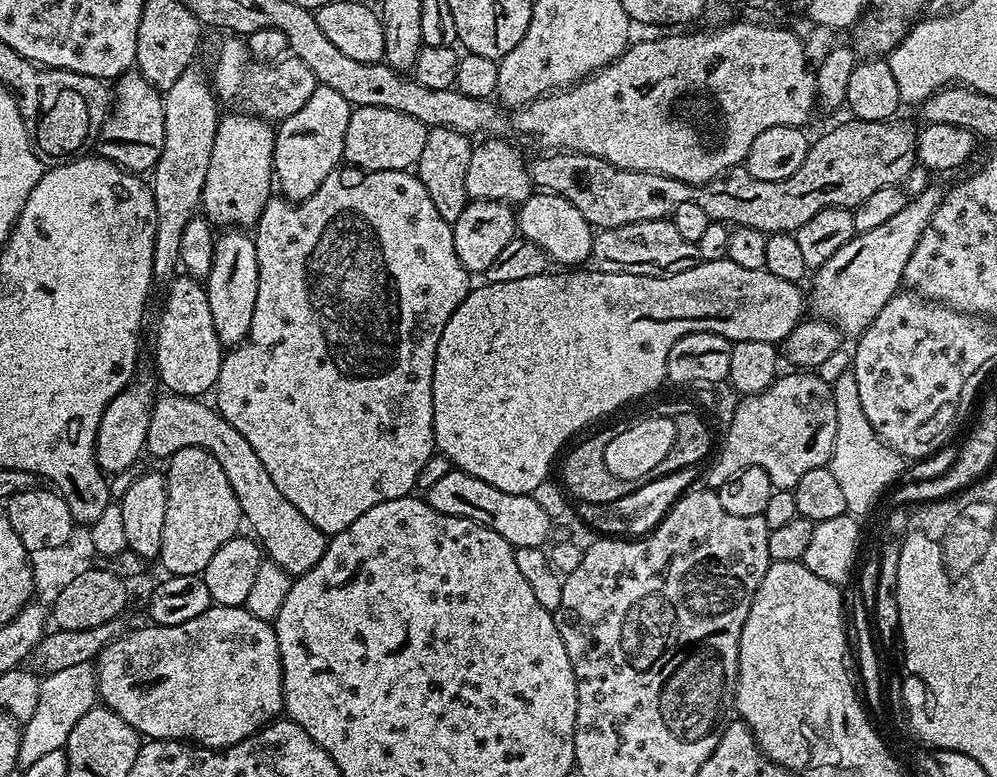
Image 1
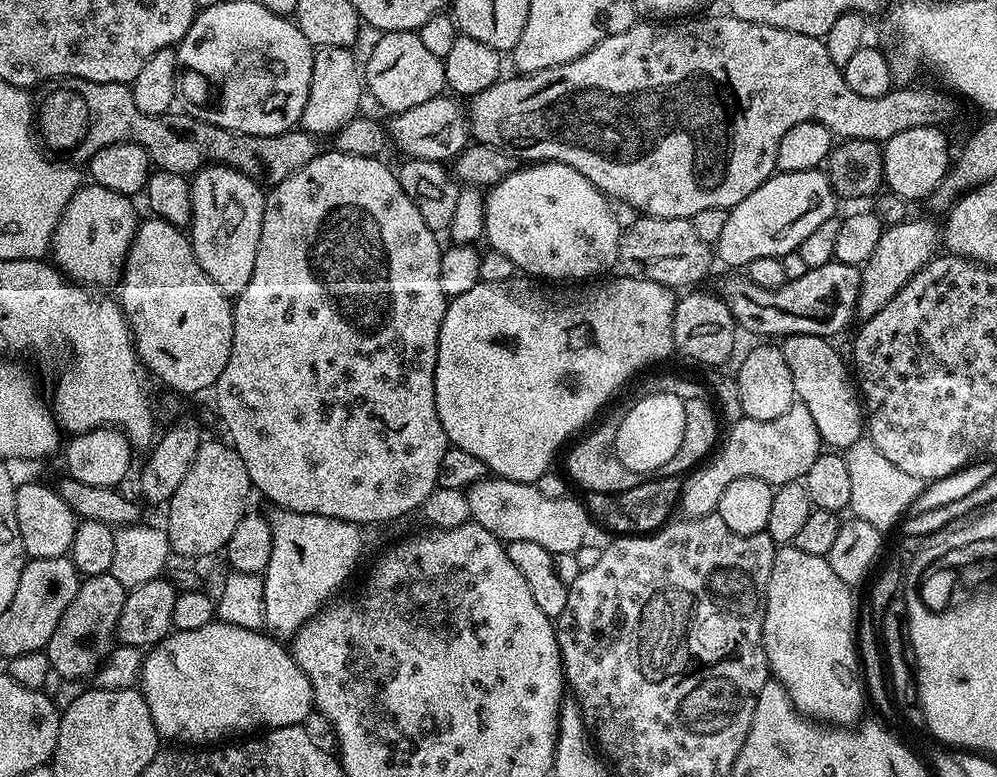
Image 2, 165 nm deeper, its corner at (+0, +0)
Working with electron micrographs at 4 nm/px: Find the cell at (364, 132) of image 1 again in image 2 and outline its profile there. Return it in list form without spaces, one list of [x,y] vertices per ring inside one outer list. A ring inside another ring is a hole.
[[[448,94],[430,98],[430,102],[422,102],[419,106],[410,106],[410,110],[395,113],[391,117],[390,140],[405,153],[405,157],[413,160],[455,161],[456,157],[470,143],[470,125],[467,111],[460,108],[461,101]]]

